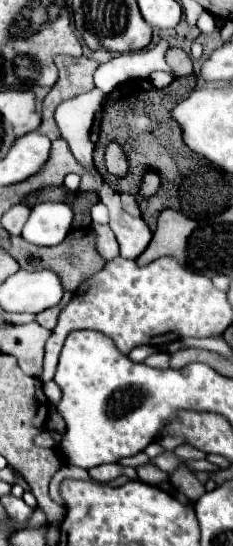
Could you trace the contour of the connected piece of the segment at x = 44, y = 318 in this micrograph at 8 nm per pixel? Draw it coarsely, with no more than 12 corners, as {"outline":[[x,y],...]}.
{"outline":[[65,293],[57,307],[51,307],[37,315],[37,321],[53,329],[59,311],[71,301],[73,293]]}

